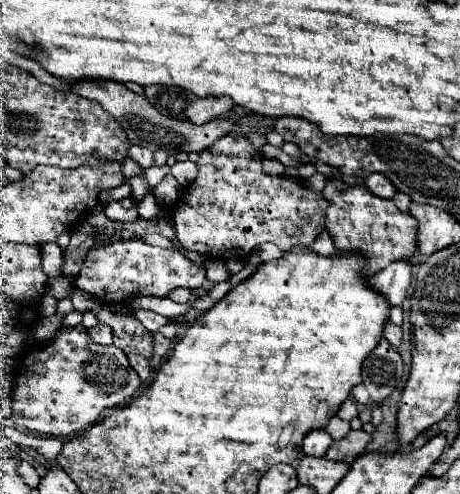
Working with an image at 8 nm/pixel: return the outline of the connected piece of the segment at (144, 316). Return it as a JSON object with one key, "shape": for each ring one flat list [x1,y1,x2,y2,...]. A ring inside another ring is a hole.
{"shape":[[137,310,135,318,145,326,147,332,157,332,161,326,165,326,165,324,171,322,171,318,155,314,155,312,149,312,149,310]]}

